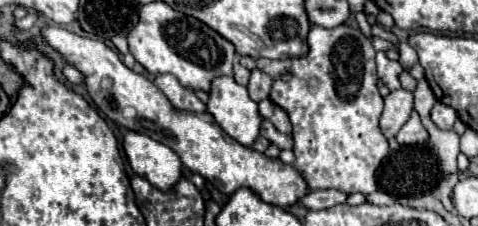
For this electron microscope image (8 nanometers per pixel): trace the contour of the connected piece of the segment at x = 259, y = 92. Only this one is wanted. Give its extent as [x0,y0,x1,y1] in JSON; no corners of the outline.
[247,70,273,102]

